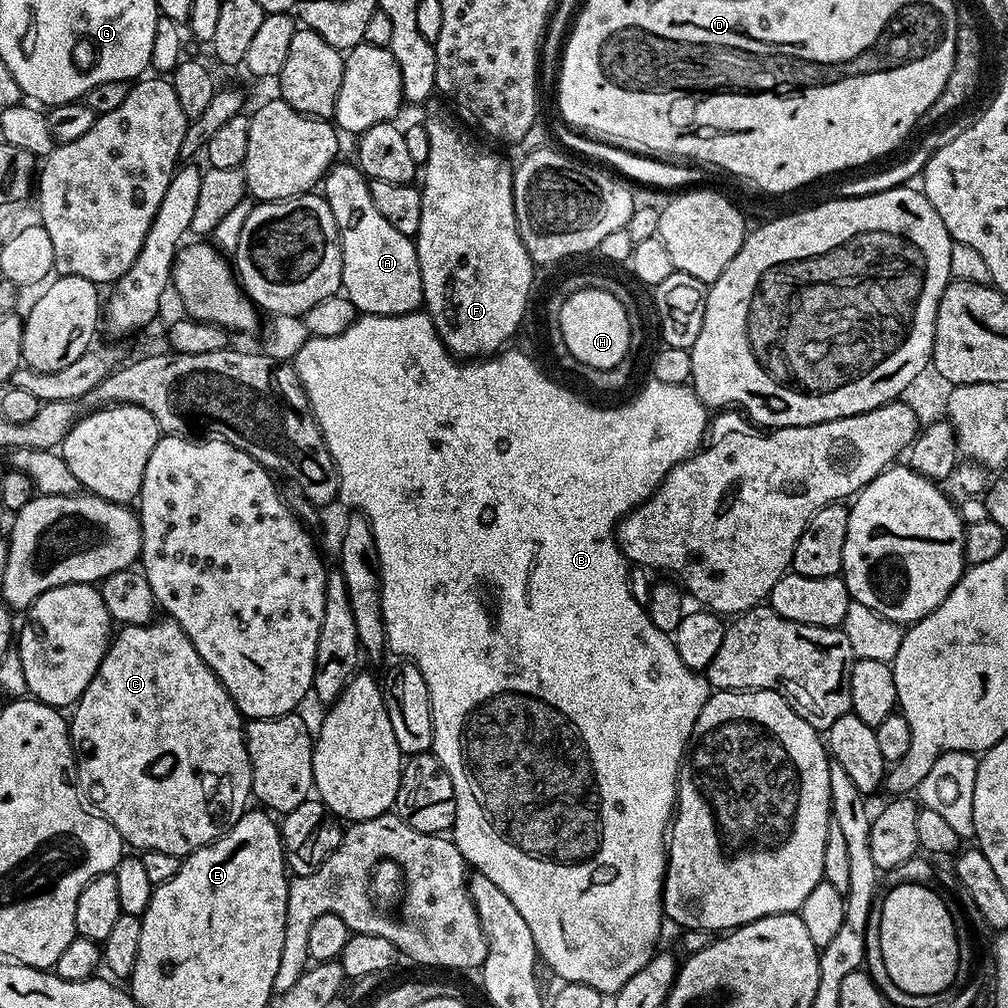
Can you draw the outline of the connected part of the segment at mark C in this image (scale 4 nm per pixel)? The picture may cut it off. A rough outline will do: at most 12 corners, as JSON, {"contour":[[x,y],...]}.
{"contour":[[171,618],[71,709],[78,787],[183,858],[252,796],[245,717]]}

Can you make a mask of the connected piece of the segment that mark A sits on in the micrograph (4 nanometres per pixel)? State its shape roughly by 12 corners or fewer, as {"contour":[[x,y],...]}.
{"contour":[[355,163],[322,181],[343,295],[366,316],[423,305],[413,237],[394,230]]}

